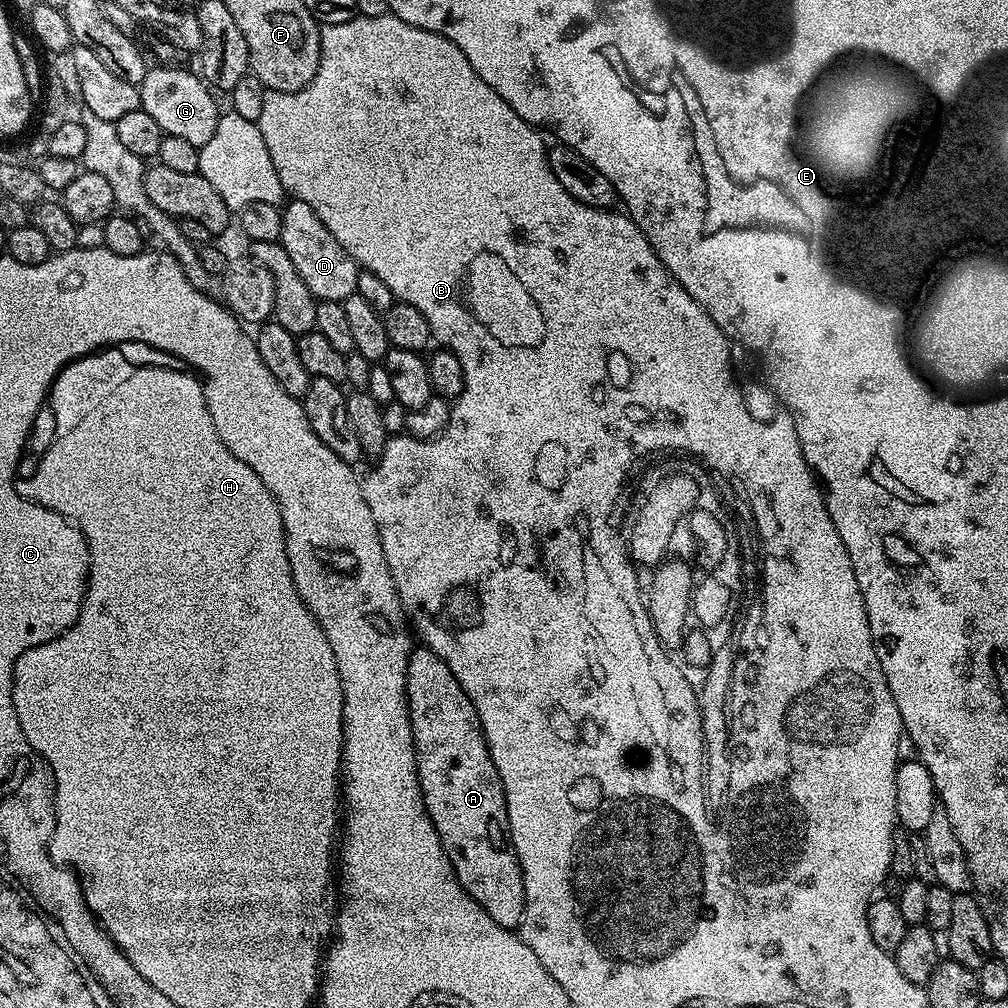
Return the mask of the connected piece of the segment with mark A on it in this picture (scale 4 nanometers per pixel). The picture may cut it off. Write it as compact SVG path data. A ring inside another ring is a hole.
M426 647L412 649L406 670L406 690L422 798L438 830L438 838L454 866L458 882L468 891L470 898L474 898L474 902L478 902L478 906L482 906L482 910L498 922L498 926L519 929L526 906L524 879L512 836L508 832L504 783L492 761L478 714L462 686L458 686L458 678L450 674L450 666Z

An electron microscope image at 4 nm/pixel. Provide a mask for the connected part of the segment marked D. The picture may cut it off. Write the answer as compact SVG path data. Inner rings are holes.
M295 198L289 199L282 208L282 234L279 244L284 247L286 254L290 254L290 262L298 270L302 282L310 286L310 294L317 301L338 300L343 302L346 298L356 295L356 283L361 269L354 258L338 246L338 238L322 226L322 218L306 206L306 202Z

